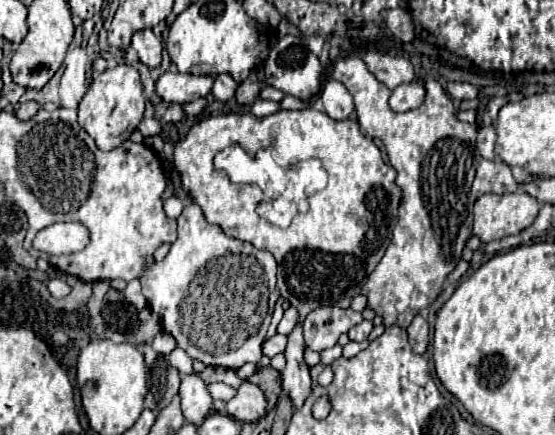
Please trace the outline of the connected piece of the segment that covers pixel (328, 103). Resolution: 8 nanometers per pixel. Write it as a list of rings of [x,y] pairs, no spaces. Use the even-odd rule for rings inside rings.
[[[329,79],[321,91],[321,101],[325,107],[325,113],[331,119],[349,119],[353,113],[353,97],[347,91],[347,87],[341,81]]]

